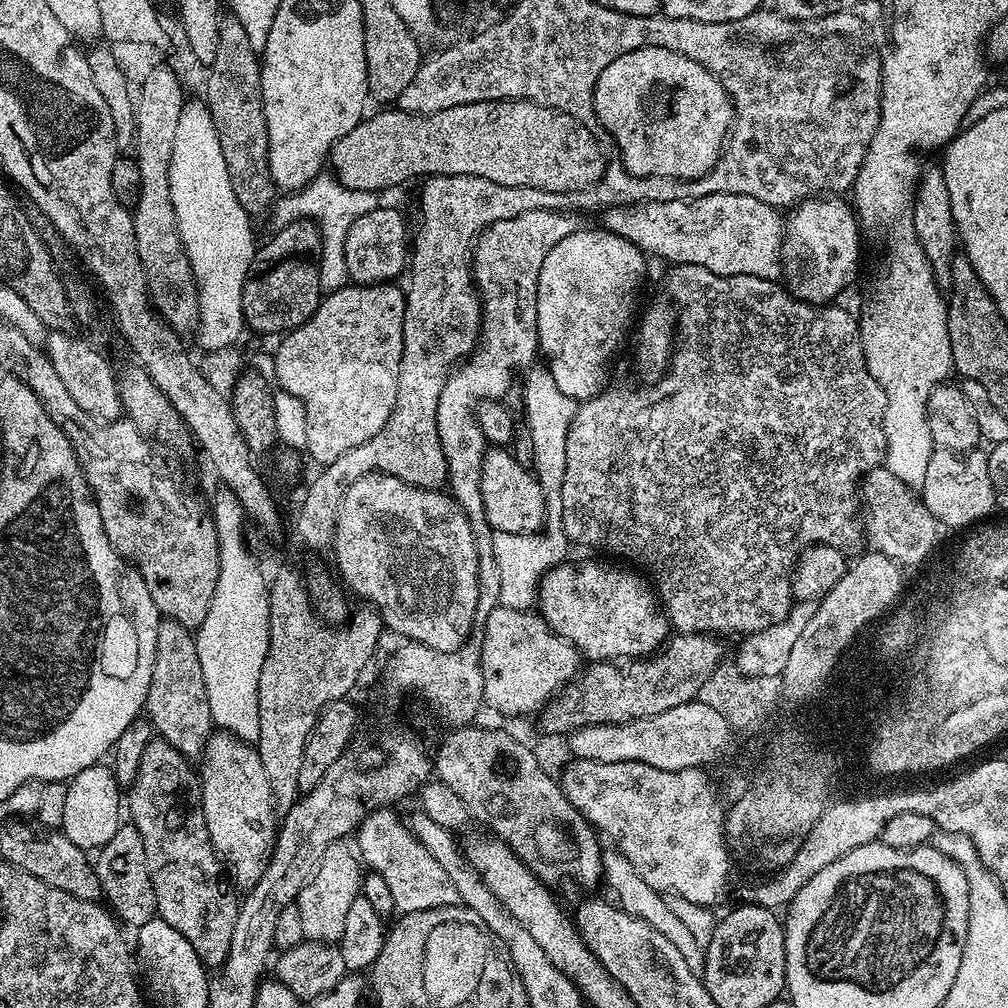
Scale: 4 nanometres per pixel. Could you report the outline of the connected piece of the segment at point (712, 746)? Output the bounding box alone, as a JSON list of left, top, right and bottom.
[566,702,734,770]

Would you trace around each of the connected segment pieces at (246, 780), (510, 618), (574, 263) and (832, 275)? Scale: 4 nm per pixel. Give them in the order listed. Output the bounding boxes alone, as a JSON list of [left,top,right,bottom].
[[198,730,278,890],[480,606,582,717],[538,226,646,402],[780,198,862,306]]

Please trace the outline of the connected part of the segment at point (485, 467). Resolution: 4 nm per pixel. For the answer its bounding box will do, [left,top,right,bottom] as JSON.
[480,447,545,534]

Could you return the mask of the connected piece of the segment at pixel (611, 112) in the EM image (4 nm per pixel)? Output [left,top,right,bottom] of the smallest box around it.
[600,48,734,180]

